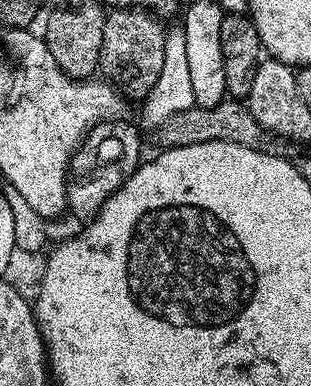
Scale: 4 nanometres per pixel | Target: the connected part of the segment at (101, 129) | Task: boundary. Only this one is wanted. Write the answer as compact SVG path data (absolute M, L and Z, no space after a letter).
M104 120L98 122L71 157L71 167L67 169L67 204L70 213L75 213L80 218L80 223L86 224L99 213L99 209L125 184L129 176L141 164L139 158L139 130L135 126L130 126L124 120Z

